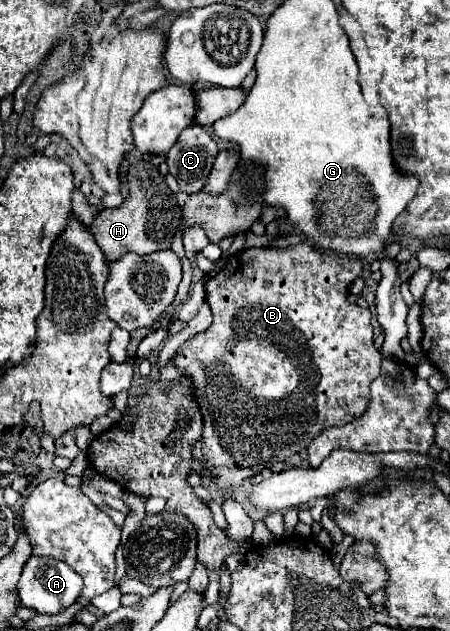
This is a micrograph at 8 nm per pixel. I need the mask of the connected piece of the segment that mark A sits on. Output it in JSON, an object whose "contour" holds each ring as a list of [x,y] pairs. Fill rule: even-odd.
{"contour":[[[33,555],[23,567],[17,591],[19,591],[19,601],[23,607],[43,615],[59,615],[61,611],[65,611],[79,599],[81,587],[83,587],[83,579],[67,563]]]}

